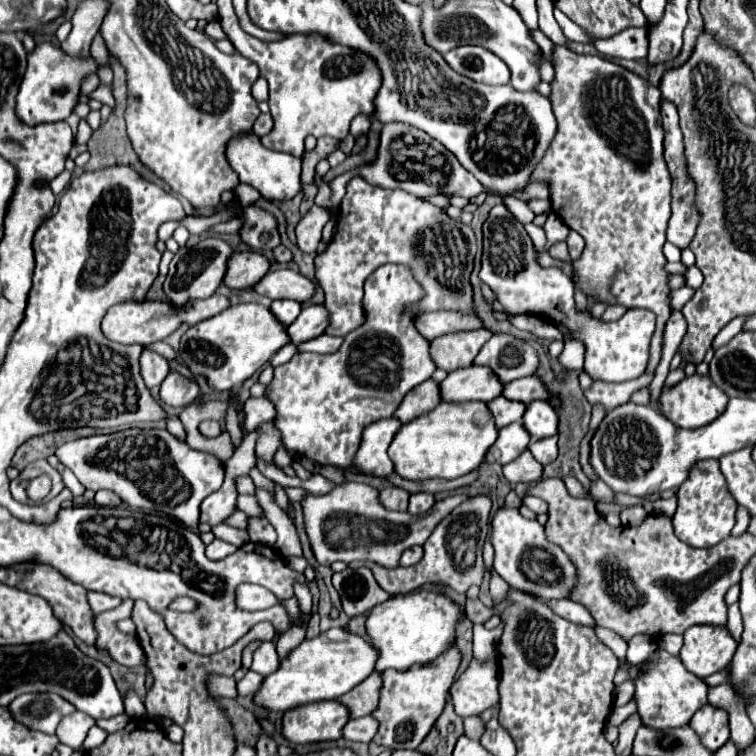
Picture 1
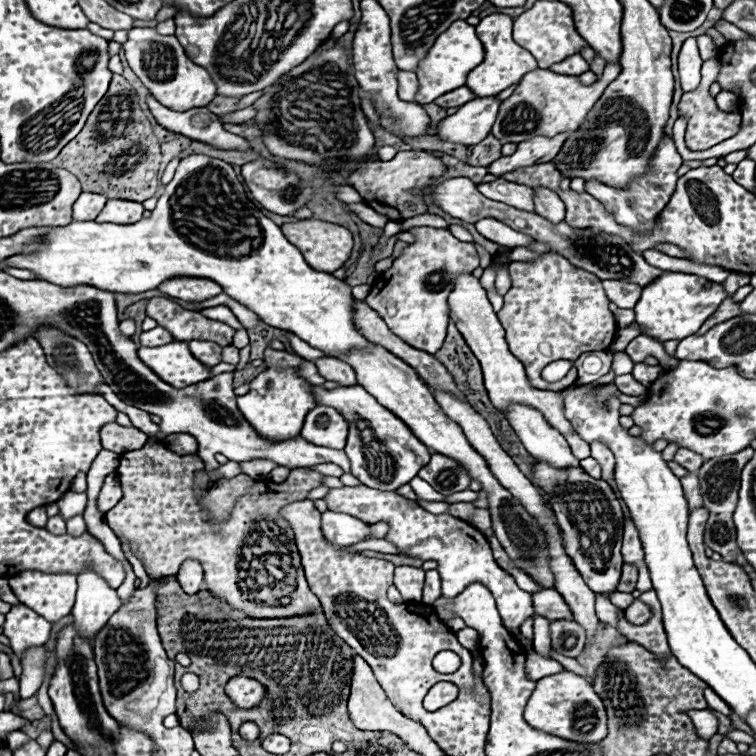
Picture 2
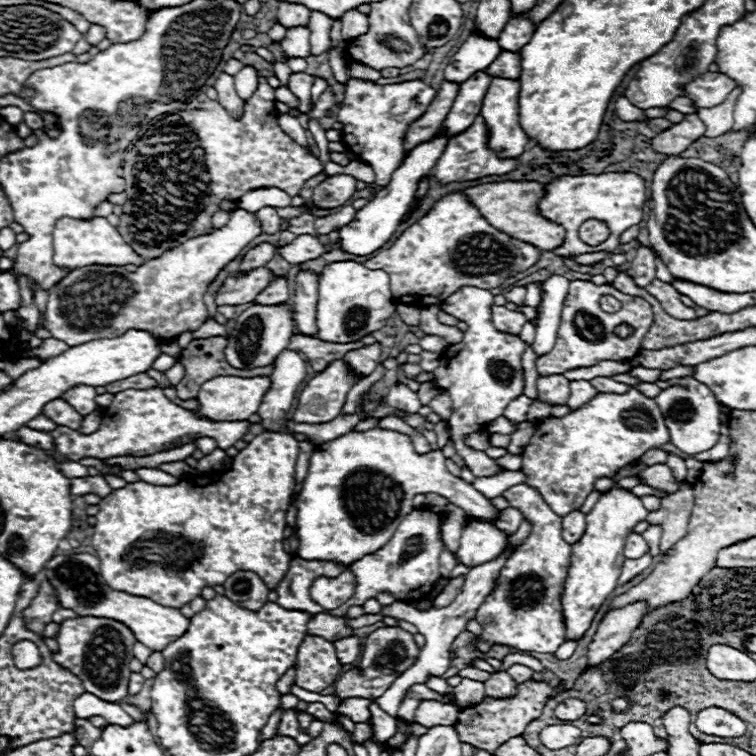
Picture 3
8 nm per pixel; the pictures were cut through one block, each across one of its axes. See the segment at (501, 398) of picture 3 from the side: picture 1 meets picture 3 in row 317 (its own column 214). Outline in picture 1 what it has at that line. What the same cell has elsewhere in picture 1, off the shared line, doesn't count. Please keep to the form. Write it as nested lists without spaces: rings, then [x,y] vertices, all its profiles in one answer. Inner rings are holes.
[[[128,428],[114,434],[98,434],[88,438],[78,438],[72,442],[62,444],[56,450],[58,460],[70,468],[76,478],[90,490],[114,490],[122,502],[126,502],[132,508],[142,510],[160,510],[164,514],[170,514],[184,522],[186,526],[196,528],[198,516],[200,516],[200,504],[206,496],[216,492],[222,486],[224,480],[224,464],[220,458],[216,458],[210,452],[200,452],[190,448],[184,440],[178,440],[168,430],[140,430],[140,428]]]

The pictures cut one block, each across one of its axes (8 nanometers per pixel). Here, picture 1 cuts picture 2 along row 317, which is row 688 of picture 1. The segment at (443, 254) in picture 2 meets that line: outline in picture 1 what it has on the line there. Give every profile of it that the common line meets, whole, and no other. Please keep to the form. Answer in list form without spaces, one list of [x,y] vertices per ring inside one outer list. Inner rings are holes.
[[[450,644],[434,664],[424,664],[408,668],[408,670],[384,670],[382,672],[382,700],[378,702],[378,710],[370,716],[378,720],[378,732],[374,742],[384,748],[418,748],[424,736],[430,732],[436,718],[442,714],[448,690],[454,682],[454,676],[460,668],[462,652],[456,644]]]

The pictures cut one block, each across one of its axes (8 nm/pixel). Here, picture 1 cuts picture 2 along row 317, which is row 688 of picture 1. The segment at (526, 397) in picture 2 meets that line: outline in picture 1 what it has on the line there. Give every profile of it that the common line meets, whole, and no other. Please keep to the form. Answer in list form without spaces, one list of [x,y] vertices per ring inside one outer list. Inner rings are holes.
[[[472,660],[470,666],[458,676],[458,680],[450,688],[454,712],[466,718],[472,714],[482,714],[490,706],[496,706],[498,682],[500,668],[496,660],[490,662]]]

